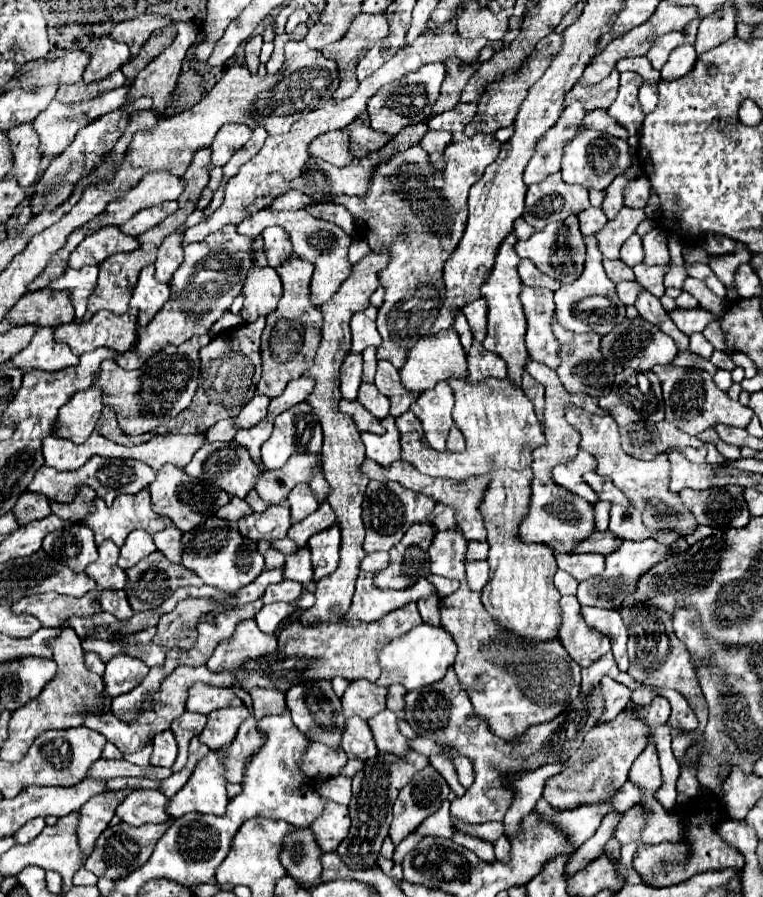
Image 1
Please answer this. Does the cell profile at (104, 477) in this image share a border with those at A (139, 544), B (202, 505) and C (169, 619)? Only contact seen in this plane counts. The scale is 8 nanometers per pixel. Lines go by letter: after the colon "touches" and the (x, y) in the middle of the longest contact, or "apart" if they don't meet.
A: apart
B: touches (153, 480)
C: apart

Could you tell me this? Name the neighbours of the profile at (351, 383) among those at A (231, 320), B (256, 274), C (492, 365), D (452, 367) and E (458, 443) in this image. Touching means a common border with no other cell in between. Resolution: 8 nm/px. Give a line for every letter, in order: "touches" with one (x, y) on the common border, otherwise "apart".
A: apart
B: apart
C: apart
D: apart
E: apart

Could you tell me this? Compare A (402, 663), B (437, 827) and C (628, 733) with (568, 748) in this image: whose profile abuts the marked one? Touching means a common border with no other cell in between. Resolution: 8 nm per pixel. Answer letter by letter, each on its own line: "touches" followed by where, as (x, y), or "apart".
A: touches (430, 683)
B: touches (450, 813)
C: touches (581, 743)

